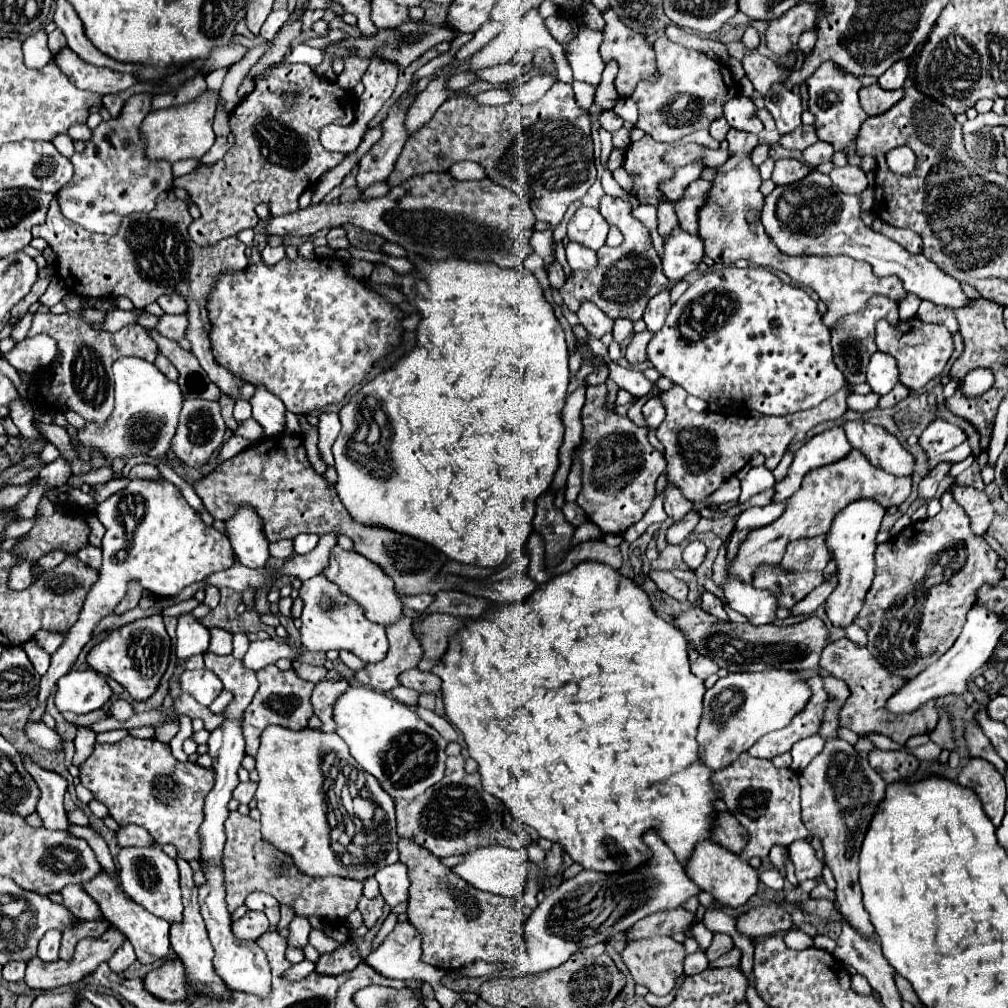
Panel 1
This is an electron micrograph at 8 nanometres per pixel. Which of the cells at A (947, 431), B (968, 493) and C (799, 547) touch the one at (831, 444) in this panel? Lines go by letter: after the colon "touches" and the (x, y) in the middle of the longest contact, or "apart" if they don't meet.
A: apart
B: apart
C: apart

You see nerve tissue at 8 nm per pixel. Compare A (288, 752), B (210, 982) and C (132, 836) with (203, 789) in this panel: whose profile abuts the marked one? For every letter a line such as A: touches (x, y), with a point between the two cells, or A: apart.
A: apart
B: touches (183, 859)
C: touches (142, 827)

